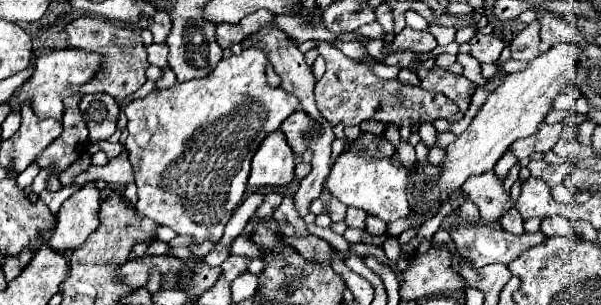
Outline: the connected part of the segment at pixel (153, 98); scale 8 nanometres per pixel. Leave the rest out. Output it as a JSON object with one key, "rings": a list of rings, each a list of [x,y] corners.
{"rings":[[[251,47],[241,55],[223,59],[215,71],[203,79],[175,83],[169,89],[153,89],[149,95],[133,99],[129,105],[125,105],[123,111],[129,119],[129,137],[125,149],[129,163],[133,165],[139,195],[135,211],[141,217],[149,217],[157,225],[167,225],[177,235],[219,243],[227,221],[247,189],[247,177],[255,151],[269,133],[277,131],[279,125],[299,109],[299,99],[295,95],[267,85],[265,65],[265,53],[257,47]]]}

